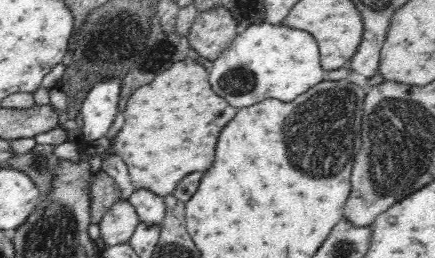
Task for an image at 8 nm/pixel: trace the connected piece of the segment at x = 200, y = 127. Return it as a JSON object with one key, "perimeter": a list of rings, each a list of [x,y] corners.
{"perimeter":[[[189,57],[185,58],[183,61],[173,63],[173,65],[171,65],[167,71],[163,71],[161,75],[157,75],[157,77],[155,77],[155,79],[153,79],[149,85],[145,85],[145,87],[141,87],[141,89],[137,89],[137,91],[135,91],[135,93],[129,97],[126,105],[127,107],[125,107],[125,111],[122,111],[125,122],[123,123],[123,127],[121,127],[119,134],[117,135],[115,152],[117,152],[117,154],[123,158],[123,162],[125,162],[128,167],[129,178],[131,178],[134,191],[151,191],[154,193],[154,195],[157,195],[163,199],[175,193],[175,189],[179,187],[179,183],[186,175],[196,171],[207,171],[207,169],[211,167],[211,163],[213,163],[213,159],[215,159],[215,145],[217,145],[217,137],[219,137],[221,129],[226,127],[227,123],[230,123],[231,119],[234,119],[235,114],[237,113],[235,108],[229,106],[225,99],[219,97],[211,89],[208,80],[208,70],[199,63],[191,60]]]}

